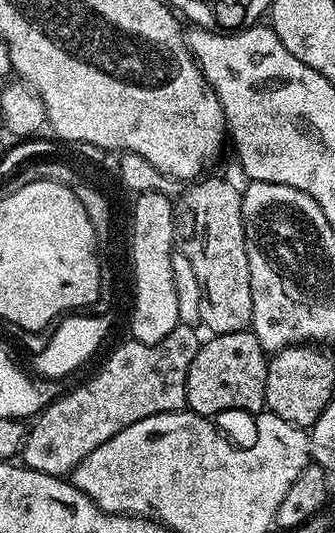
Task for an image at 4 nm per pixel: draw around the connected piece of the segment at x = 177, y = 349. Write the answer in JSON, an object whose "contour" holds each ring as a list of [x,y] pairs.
{"contour":[[[179,322],[163,340],[143,344],[126,340],[109,354],[94,378],[74,388],[70,394],[48,403],[32,419],[19,451],[19,458],[30,470],[58,476],[72,475],[73,469],[99,444],[111,440],[123,428],[131,428],[147,416],[165,414],[185,406],[187,372],[198,354],[198,329]]]}

